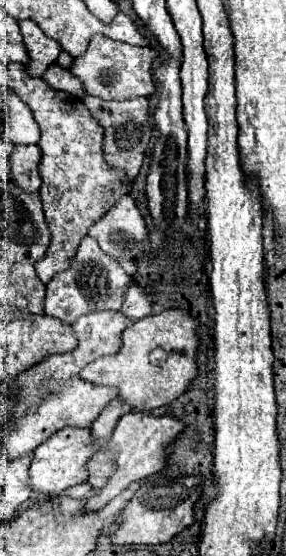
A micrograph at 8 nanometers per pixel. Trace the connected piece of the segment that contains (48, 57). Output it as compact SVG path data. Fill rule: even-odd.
M19 21L21 27L21 35L23 35L23 43L25 49L29 53L29 61L25 65L25 69L49 69L49 65L55 63L57 55L61 53L61 47L55 39L47 37L37 23L33 21Z

